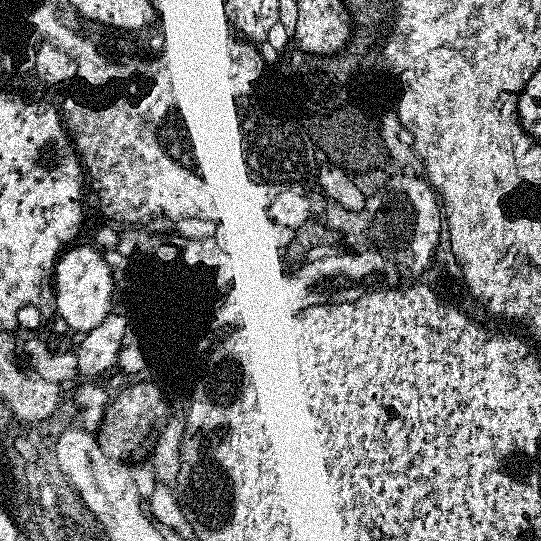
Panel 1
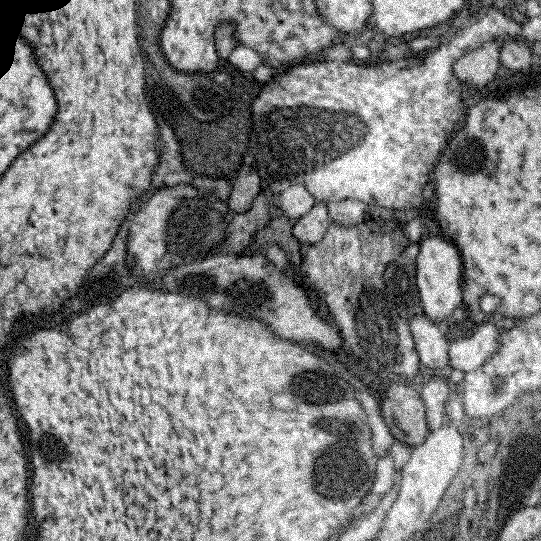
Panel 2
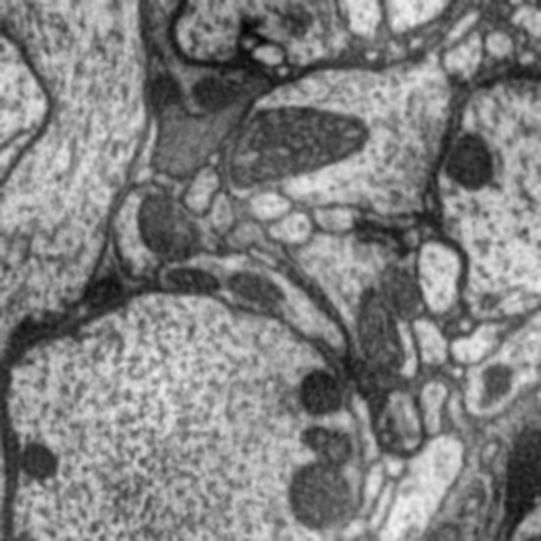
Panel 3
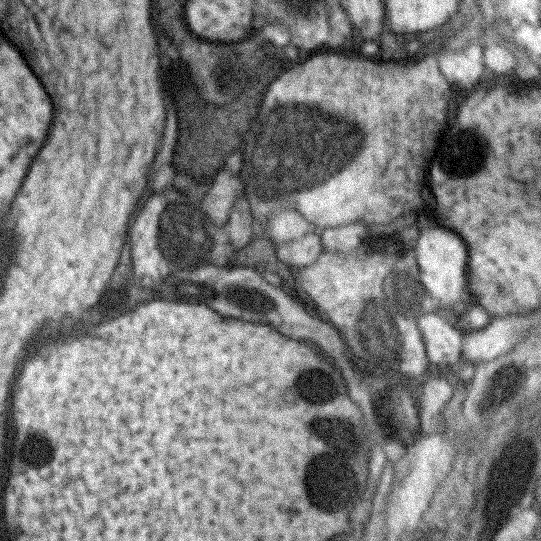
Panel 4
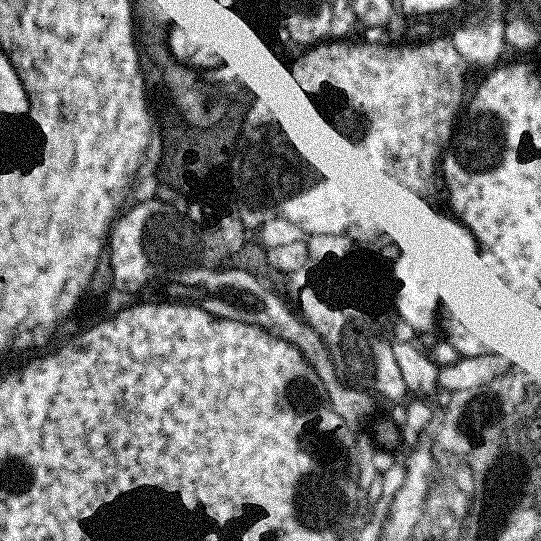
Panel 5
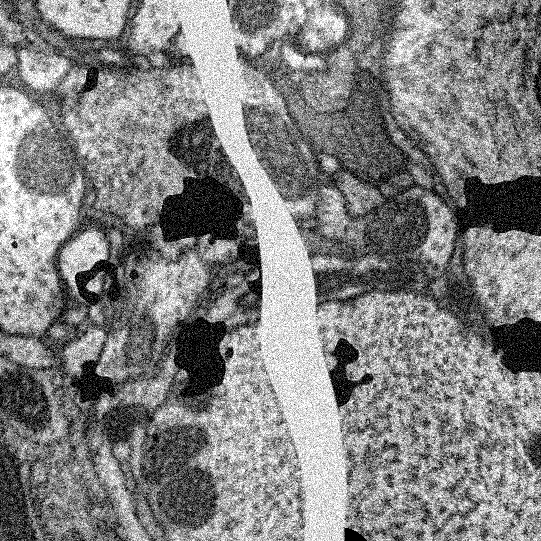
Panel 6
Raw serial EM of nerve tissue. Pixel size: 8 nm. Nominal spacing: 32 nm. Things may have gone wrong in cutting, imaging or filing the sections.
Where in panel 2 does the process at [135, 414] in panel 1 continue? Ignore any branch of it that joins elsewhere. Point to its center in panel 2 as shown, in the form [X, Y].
[403, 410]

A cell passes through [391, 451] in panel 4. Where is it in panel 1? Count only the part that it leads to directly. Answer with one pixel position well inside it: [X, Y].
[141, 473]

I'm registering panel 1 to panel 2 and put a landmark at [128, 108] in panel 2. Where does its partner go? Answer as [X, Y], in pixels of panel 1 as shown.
[428, 96]

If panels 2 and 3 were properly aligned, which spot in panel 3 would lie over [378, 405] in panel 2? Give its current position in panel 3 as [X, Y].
[370, 416]

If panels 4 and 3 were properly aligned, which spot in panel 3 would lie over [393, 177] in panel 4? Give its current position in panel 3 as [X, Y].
[393, 173]

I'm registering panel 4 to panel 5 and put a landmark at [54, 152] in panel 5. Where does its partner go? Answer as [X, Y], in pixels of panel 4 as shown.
[78, 152]

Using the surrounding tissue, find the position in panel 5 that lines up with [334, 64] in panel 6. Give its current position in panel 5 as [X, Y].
[185, 78]

